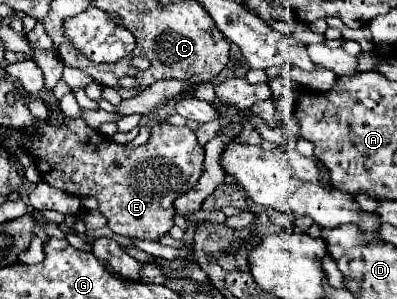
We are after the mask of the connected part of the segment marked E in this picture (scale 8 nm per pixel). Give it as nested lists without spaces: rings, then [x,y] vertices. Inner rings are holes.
[[[47,105],[51,117],[41,119],[33,129],[23,129],[23,145],[25,151],[35,157],[39,175],[43,181],[47,181],[51,187],[57,187],[65,193],[79,195],[79,197],[95,197],[99,201],[99,211],[107,217],[109,227],[127,237],[127,239],[151,239],[157,241],[161,235],[167,235],[173,223],[173,201],[185,193],[191,191],[203,171],[203,157],[205,151],[199,147],[195,133],[189,127],[175,127],[169,123],[153,123],[151,125],[151,137],[145,145],[139,145],[135,149],[129,149],[125,145],[107,141],[99,131],[91,129],[81,117],[71,119],[65,117],[65,113],[57,105]]]

